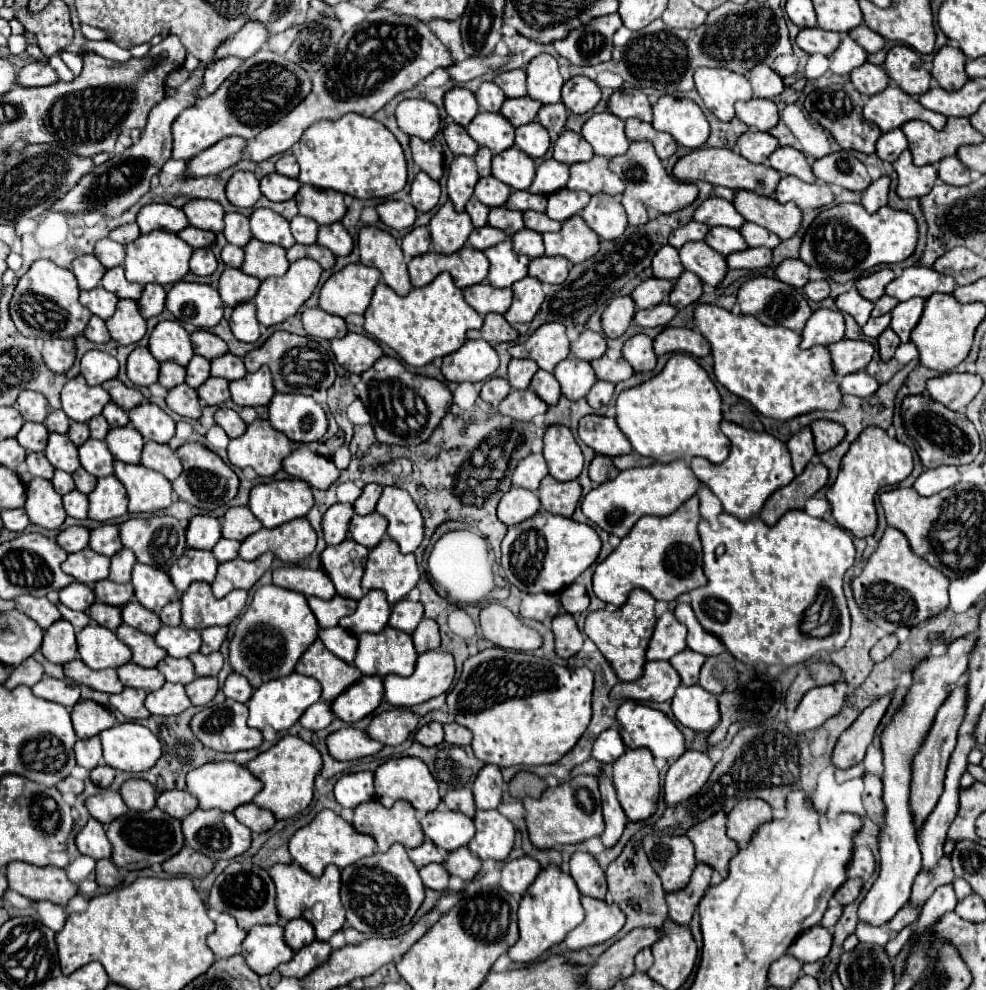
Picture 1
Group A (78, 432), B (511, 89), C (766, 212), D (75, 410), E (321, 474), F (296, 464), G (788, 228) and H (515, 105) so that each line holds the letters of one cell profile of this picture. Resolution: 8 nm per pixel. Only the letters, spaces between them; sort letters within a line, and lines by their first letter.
A
B
C G
D
E F
H

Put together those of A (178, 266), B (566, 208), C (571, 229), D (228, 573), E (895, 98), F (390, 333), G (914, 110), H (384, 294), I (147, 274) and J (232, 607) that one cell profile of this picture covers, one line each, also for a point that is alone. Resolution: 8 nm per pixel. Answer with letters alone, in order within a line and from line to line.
A I
B
C
D
E G
F H
J

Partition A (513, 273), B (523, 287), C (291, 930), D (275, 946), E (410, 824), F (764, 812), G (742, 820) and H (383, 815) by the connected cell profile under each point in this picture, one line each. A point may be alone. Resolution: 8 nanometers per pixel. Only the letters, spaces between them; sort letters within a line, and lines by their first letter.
A
B
C
D
E H
F G

